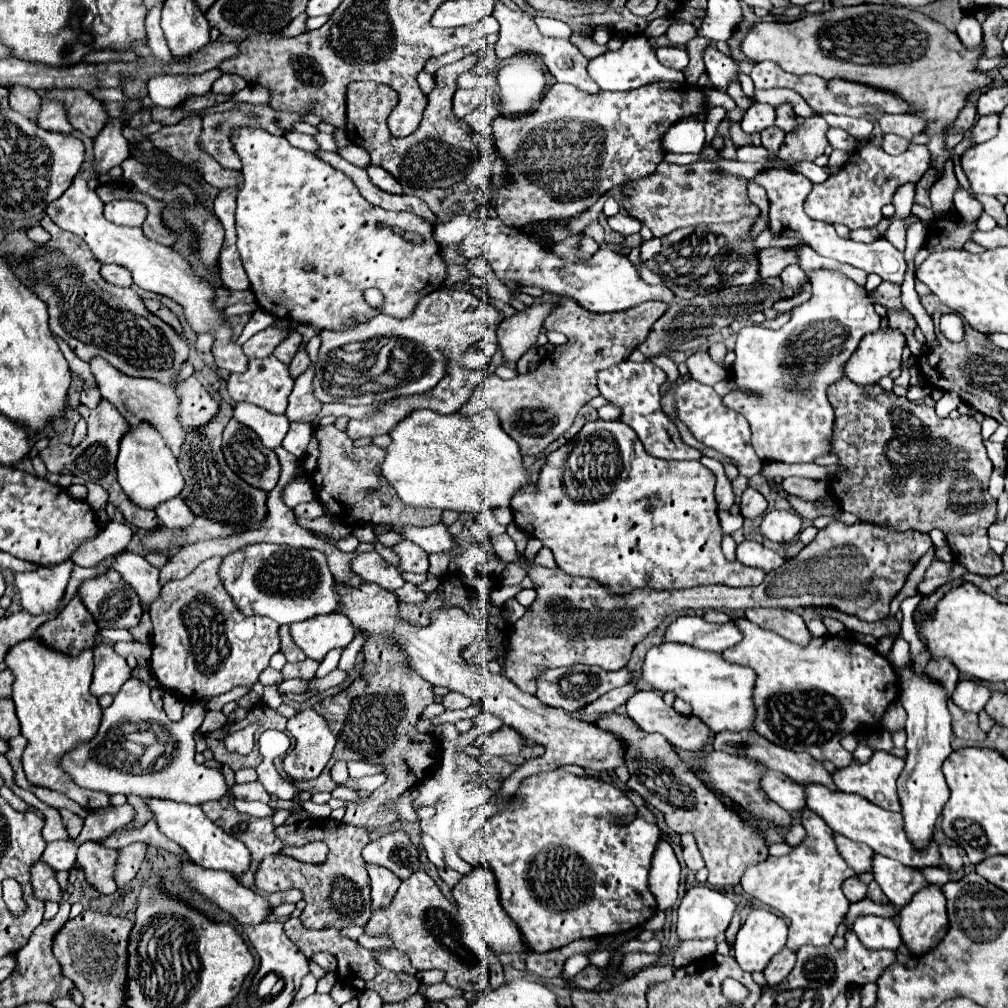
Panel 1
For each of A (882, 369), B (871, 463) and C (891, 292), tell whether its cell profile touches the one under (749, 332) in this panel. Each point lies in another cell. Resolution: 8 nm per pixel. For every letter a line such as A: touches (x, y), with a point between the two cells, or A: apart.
A: touches (856, 348)
B: touches (833, 410)
C: touches (869, 297)

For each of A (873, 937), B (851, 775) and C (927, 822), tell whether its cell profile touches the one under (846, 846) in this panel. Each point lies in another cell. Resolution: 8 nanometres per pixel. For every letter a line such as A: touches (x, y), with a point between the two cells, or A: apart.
A: apart
B: apart
C: apart

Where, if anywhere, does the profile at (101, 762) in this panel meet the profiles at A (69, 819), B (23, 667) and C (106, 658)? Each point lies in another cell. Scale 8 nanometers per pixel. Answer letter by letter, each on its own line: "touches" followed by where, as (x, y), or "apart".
A: apart
B: touches (71, 749)
C: touches (122, 686)

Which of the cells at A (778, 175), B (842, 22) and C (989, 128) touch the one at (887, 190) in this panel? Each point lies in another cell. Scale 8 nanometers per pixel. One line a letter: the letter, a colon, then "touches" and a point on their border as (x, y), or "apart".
A: touches (808, 214)
B: touches (929, 156)
C: apart

